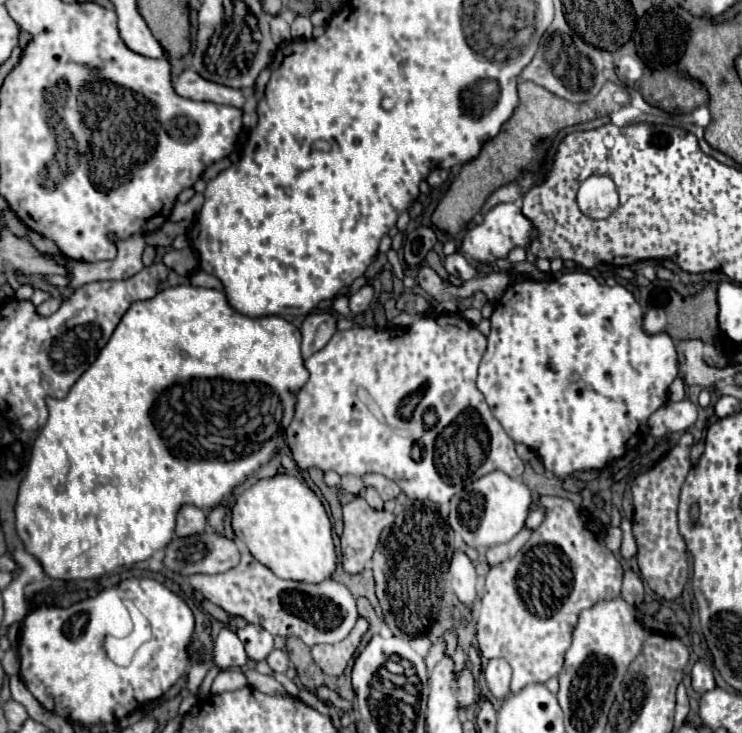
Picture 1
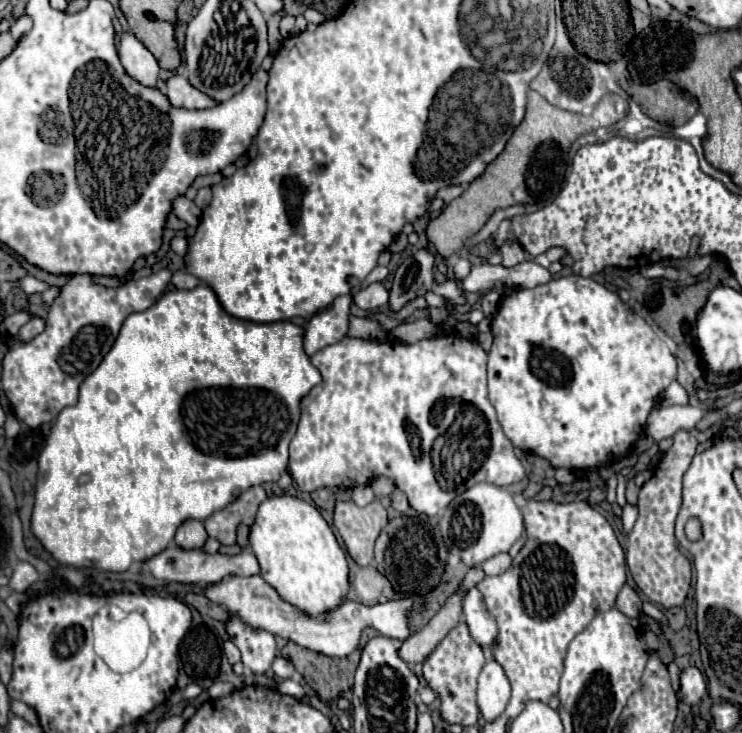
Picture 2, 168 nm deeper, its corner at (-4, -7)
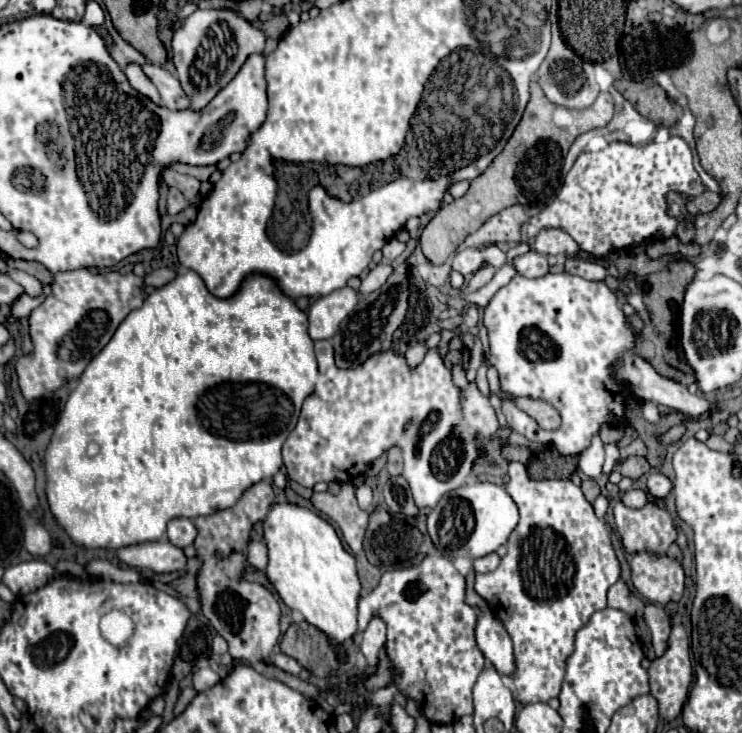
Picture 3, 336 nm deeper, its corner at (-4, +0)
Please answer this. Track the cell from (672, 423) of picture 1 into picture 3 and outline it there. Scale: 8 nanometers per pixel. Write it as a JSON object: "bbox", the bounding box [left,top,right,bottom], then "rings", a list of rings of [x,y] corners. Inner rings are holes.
{"bbox":[641,401,659,423],"rings":[[[645,401],[643,407],[641,407],[641,413],[643,413],[643,419],[649,421],[649,423],[659,421],[659,411],[657,411],[657,405],[653,401]]]}

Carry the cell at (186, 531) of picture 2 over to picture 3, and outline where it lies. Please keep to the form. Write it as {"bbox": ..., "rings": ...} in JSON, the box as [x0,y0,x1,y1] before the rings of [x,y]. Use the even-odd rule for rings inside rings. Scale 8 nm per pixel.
{"bbox":[167,519,197,547],"rings":[[[171,519],[167,525],[167,537],[169,543],[173,543],[175,547],[187,547],[195,541],[197,529],[193,525],[191,519]]]}

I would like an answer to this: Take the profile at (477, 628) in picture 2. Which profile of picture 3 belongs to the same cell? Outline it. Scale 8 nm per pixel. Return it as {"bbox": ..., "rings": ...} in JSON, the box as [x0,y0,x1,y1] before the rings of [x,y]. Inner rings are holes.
{"bbox":[475,613,515,675],"rings":[[[483,613],[475,629],[477,645],[483,651],[485,659],[493,663],[499,675],[513,675],[515,657],[511,637],[505,631],[503,623],[493,613]]]}

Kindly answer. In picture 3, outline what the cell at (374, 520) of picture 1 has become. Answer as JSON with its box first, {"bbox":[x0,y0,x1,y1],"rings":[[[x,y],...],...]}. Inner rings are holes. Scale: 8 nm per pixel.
{"bbox":[309,483,369,553],"rings":[[[343,483],[339,495],[313,493],[309,501],[317,511],[327,513],[339,525],[343,539],[353,553],[363,551],[363,537],[365,537],[369,513],[359,509],[353,483]]]}

